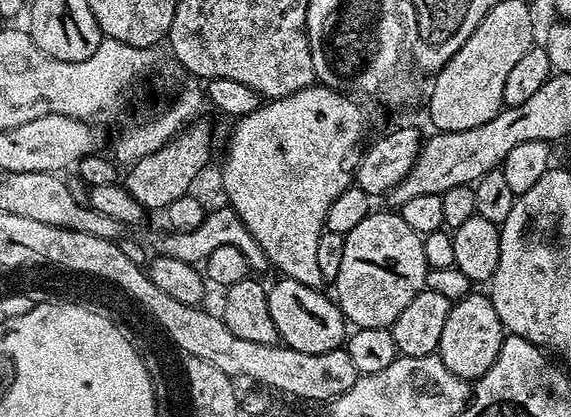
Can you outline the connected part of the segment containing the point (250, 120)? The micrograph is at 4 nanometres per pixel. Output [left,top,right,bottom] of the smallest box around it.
[223,83,357,290]

